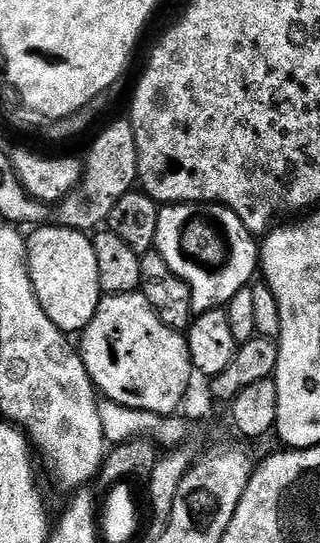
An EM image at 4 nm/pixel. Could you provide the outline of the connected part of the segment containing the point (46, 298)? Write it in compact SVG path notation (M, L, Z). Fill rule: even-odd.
M58 223L47 224L34 228L30 232L34 233L27 237L31 283L39 304L55 327L66 335L77 335L89 326L103 296L93 238Z

